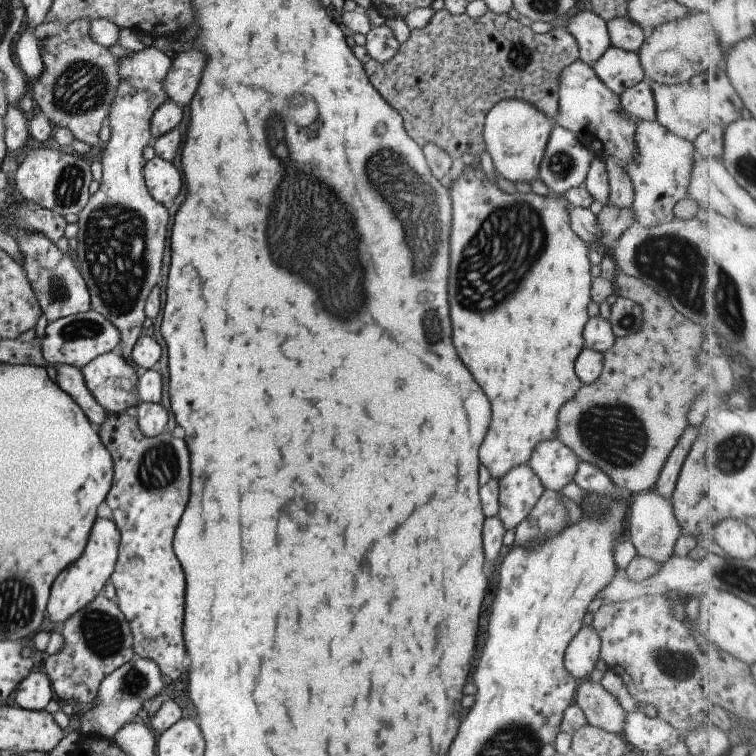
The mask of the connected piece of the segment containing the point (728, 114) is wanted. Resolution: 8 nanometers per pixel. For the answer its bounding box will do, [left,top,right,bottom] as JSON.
[648,66,744,141]

